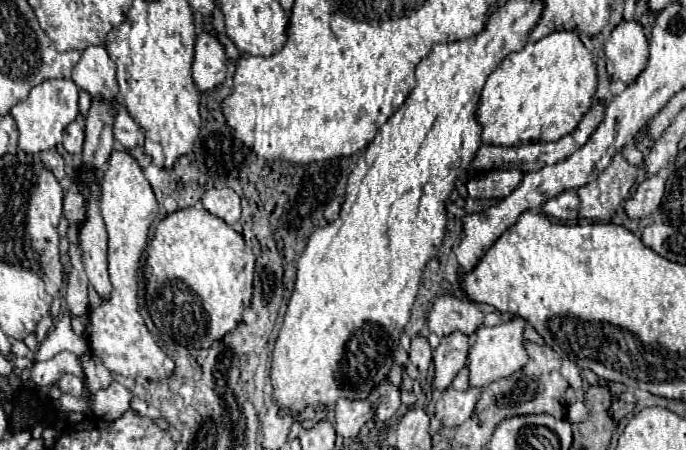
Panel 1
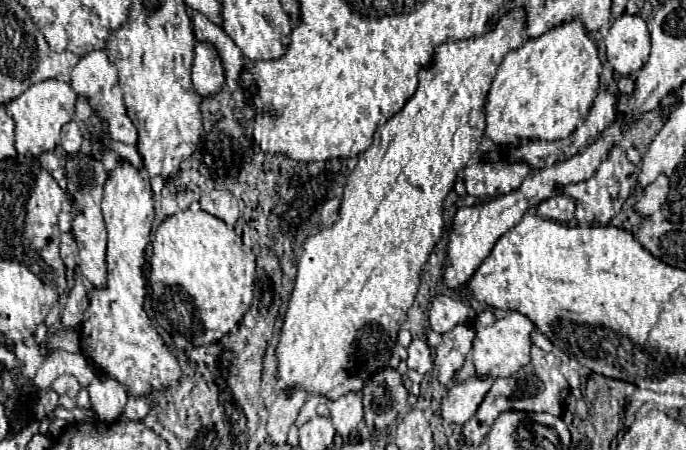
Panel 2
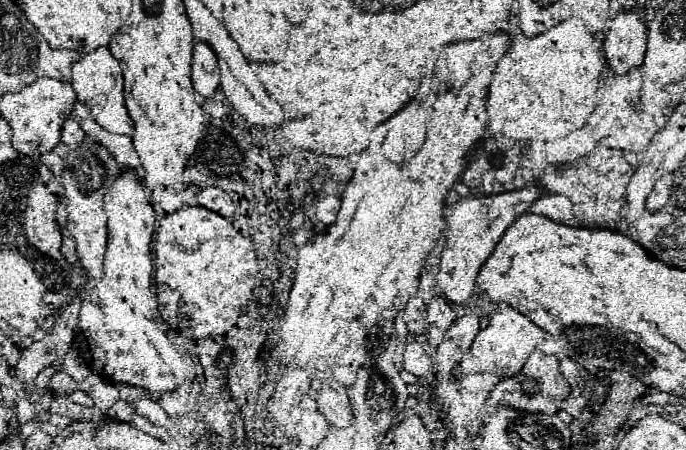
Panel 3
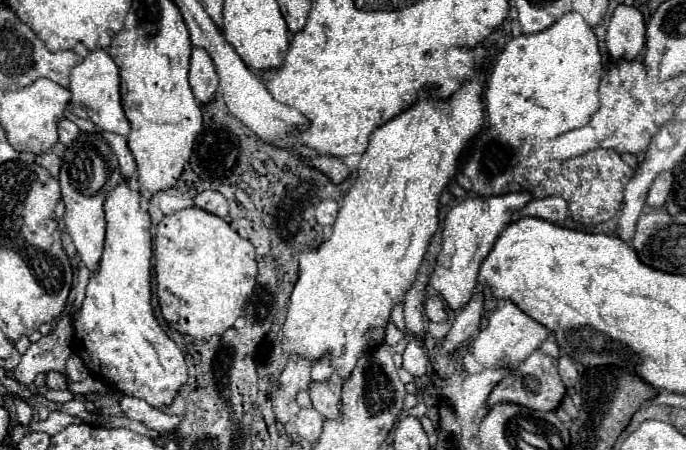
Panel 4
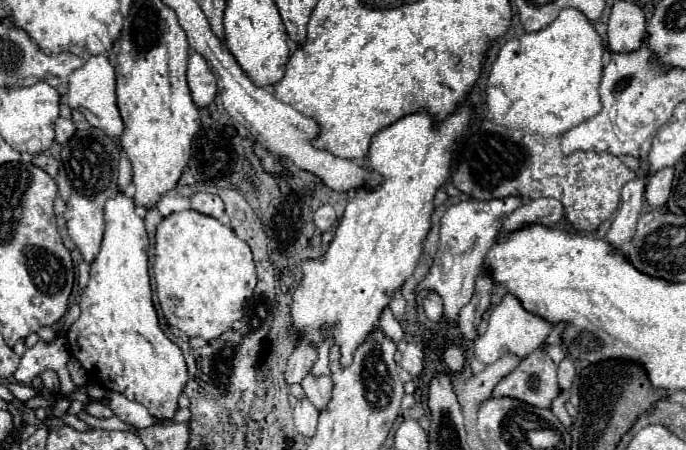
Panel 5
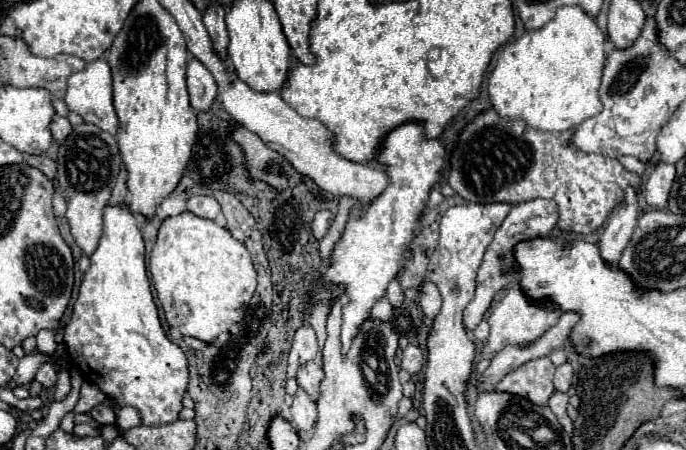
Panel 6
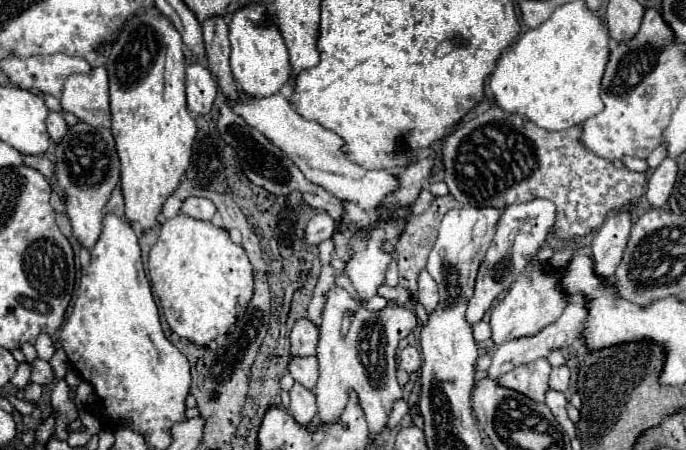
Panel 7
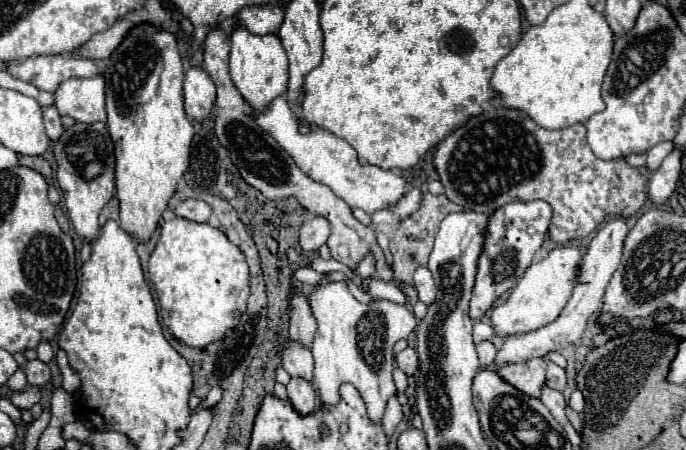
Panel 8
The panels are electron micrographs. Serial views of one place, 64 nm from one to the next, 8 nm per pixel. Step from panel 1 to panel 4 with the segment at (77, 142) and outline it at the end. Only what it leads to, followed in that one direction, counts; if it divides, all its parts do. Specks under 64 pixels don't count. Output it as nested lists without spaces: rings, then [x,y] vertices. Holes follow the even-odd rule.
[[[62,118],[60,122],[58,122],[58,140],[62,142],[62,144],[70,144],[76,136],[78,136],[78,126],[72,122],[72,120],[68,120],[68,118]]]

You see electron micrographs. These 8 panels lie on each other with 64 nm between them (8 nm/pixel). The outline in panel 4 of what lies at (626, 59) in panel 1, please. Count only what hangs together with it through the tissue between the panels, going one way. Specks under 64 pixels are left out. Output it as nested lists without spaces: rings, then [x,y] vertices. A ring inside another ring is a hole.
[[[618,4],[612,20],[608,24],[606,34],[606,46],[612,58],[636,58],[640,56],[644,48],[644,34],[646,34],[646,22],[638,8]]]

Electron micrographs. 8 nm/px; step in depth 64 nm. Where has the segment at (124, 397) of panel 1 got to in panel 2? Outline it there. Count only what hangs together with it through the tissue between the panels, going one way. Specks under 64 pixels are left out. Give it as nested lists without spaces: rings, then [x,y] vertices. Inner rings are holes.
[[[95,376],[88,392],[92,398],[92,410],[102,420],[116,420],[122,416],[128,400],[128,392],[116,378]]]

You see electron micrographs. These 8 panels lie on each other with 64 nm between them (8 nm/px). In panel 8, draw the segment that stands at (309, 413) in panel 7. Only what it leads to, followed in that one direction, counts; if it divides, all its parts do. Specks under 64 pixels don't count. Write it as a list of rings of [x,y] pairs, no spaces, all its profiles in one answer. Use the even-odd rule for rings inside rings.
[[[292,378],[288,388],[288,396],[290,396],[290,404],[294,406],[294,410],[300,416],[312,414],[318,408],[318,398],[314,392],[314,386],[302,378]]]

